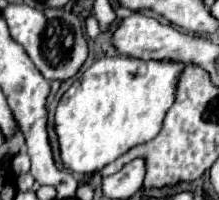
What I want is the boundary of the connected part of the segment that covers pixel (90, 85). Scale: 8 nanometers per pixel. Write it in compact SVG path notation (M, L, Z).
M127 56L101 58L87 68L61 96L55 112L63 168L77 174L95 174L133 146L153 140L175 102L177 76L183 68L181 62L145 62Z

